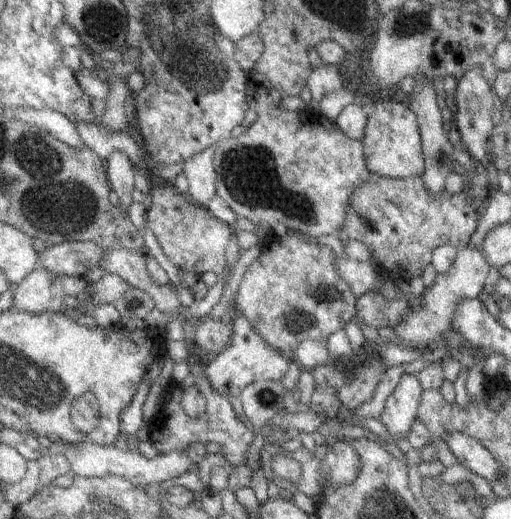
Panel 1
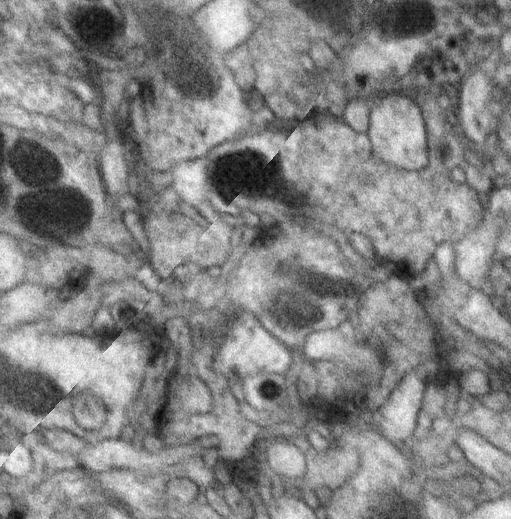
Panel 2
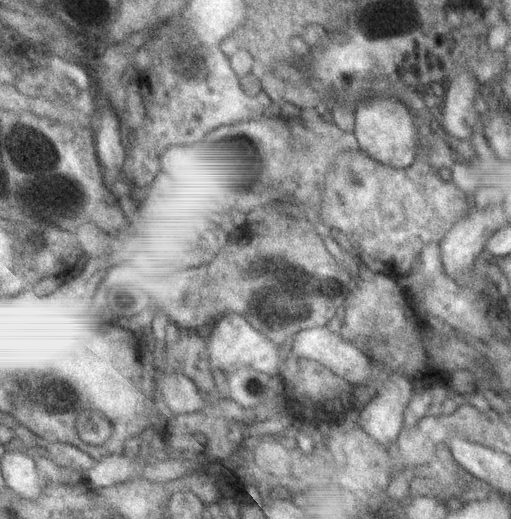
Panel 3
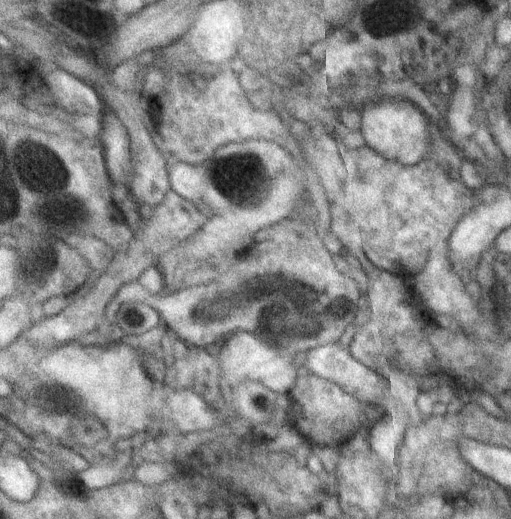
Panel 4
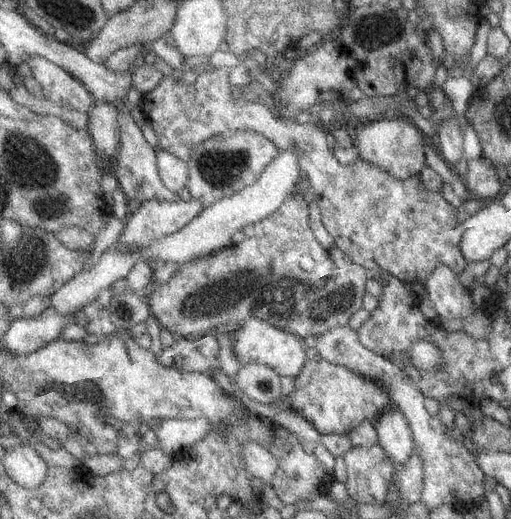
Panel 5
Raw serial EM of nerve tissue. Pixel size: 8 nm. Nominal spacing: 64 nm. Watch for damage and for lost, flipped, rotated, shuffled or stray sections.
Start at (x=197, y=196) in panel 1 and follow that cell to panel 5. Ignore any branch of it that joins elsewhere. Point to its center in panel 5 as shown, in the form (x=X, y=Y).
(x=174, y=173)

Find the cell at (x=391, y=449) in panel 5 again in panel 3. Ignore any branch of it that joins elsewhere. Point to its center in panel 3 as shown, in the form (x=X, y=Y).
(x=384, y=417)

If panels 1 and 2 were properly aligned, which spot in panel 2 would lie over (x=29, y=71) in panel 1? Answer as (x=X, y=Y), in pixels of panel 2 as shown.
(x=24, y=78)

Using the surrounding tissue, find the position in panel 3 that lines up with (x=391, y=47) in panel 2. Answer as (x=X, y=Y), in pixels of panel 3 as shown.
(x=378, y=46)

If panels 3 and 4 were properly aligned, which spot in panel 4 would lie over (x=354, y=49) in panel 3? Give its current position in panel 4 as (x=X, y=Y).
(x=361, y=47)

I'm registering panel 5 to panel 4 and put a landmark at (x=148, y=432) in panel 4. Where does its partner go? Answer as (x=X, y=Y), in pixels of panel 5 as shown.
(x=156, y=418)

